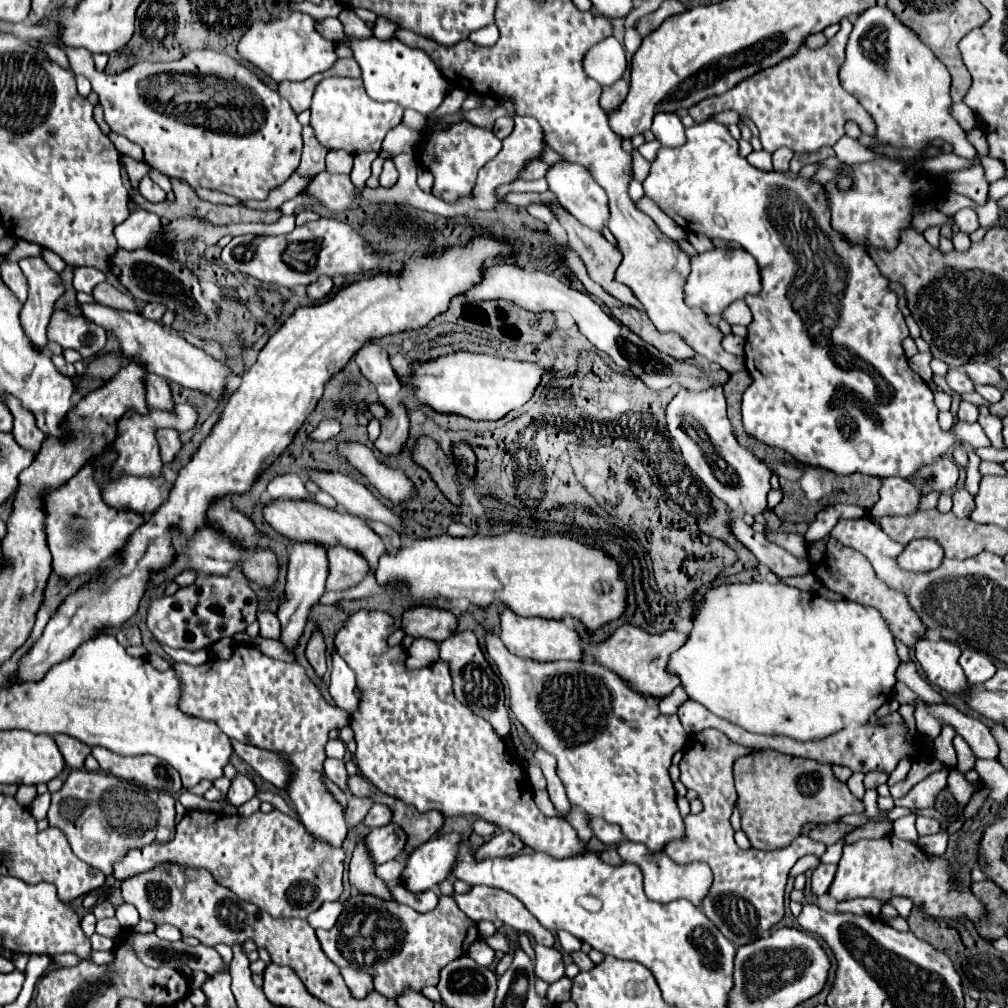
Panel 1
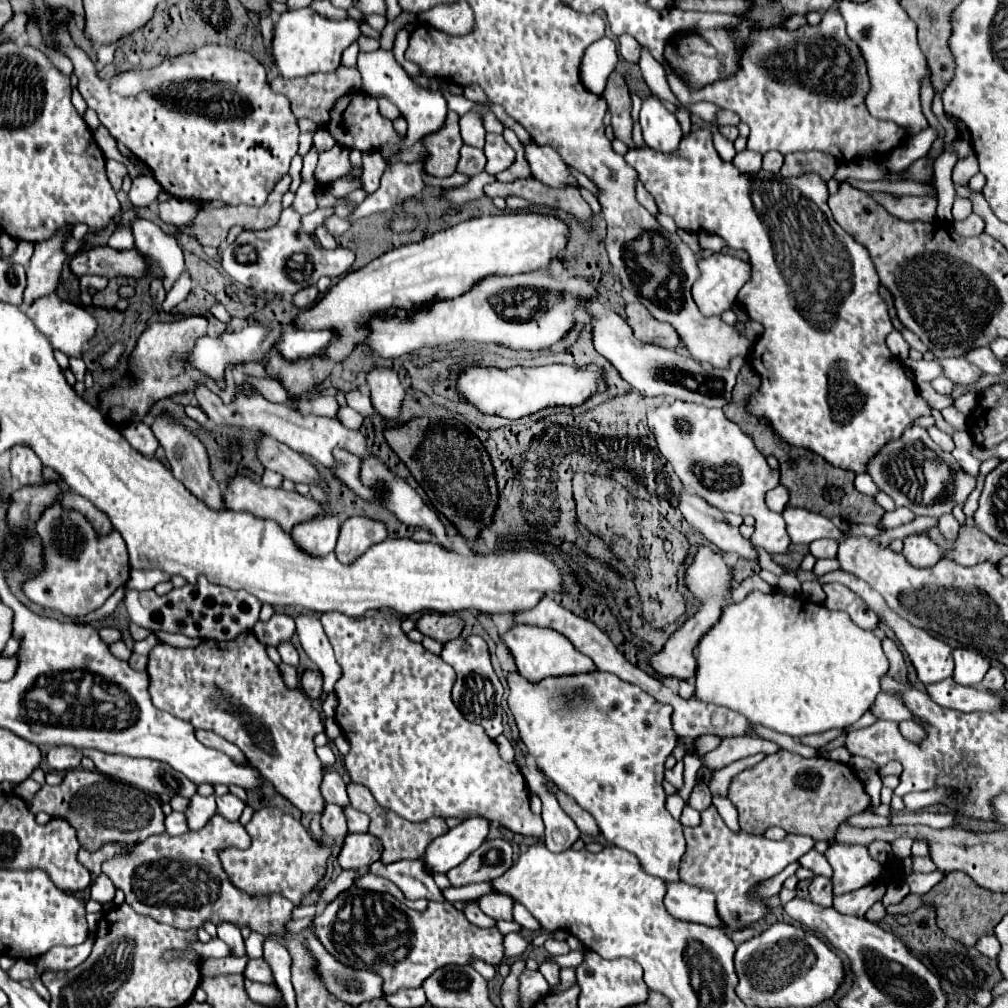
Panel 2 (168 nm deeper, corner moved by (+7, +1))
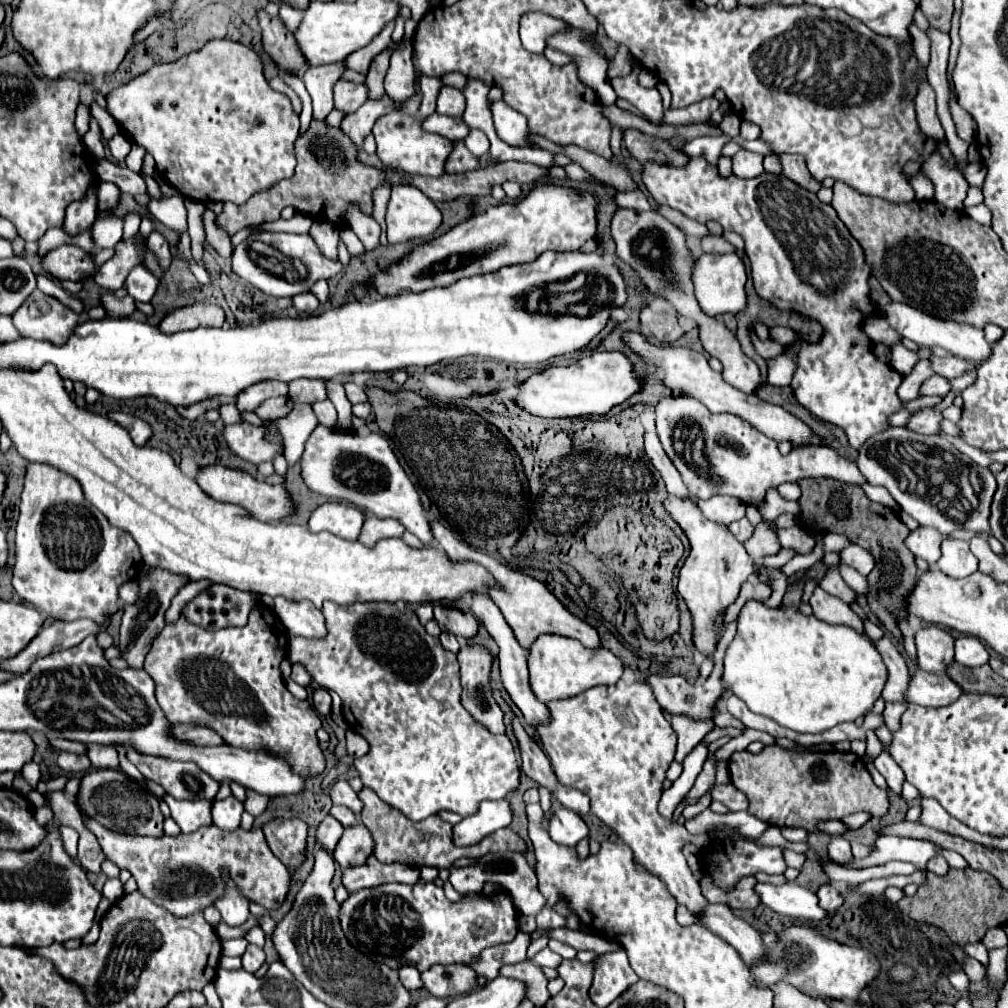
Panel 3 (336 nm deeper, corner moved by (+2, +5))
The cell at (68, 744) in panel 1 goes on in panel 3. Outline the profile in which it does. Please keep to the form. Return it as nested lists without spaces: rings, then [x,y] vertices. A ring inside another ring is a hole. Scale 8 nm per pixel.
[[[62,751],[58,755],[56,763],[66,773],[86,773],[92,769],[92,763],[86,755],[74,755],[74,753],[66,753],[66,751]]]

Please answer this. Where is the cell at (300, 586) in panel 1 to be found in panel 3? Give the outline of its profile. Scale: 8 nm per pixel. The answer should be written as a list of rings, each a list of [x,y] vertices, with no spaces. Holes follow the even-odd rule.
[[[324,503],[310,517],[310,531],[320,533],[328,531],[340,535],[342,539],[358,539],[360,529],[364,525],[364,511],[344,503]]]

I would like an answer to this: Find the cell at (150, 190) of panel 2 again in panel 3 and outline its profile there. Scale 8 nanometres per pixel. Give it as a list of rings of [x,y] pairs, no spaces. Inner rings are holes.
[[[106,159],[96,163],[96,177],[100,177],[100,181],[114,183],[122,193],[130,193],[130,195],[146,193],[146,183],[140,173],[134,173],[122,165],[108,163]]]

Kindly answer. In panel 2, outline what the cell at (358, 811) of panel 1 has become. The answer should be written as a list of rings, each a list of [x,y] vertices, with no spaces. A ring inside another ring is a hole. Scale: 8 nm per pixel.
[[[325,805],[325,811],[321,815],[321,827],[331,837],[345,837],[347,835],[347,817],[345,807],[337,805]]]

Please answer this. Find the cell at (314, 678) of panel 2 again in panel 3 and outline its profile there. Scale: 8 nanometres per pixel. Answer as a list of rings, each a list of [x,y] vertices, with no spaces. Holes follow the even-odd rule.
[[[316,689],[314,695],[312,695],[312,701],[314,701],[314,707],[320,715],[328,717],[330,711],[332,711],[332,699],[330,699],[330,693],[324,691],[324,689]]]

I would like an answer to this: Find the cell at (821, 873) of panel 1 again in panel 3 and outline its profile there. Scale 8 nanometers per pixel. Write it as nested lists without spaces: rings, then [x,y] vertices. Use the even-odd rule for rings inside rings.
[[[822,885],[818,889],[818,899],[820,899],[820,907],[826,909],[828,913],[834,913],[842,905],[842,897],[832,885]]]

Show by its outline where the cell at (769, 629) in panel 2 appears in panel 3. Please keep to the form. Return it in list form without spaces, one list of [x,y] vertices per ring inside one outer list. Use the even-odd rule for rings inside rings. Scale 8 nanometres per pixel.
[[[748,601],[746,607],[740,611],[740,617],[738,617],[738,633],[734,637],[734,641],[730,643],[728,651],[726,651],[726,657],[724,657],[724,683],[732,689],[734,695],[738,695],[752,713],[758,713],[758,715],[764,715],[776,723],[780,723],[782,727],[788,727],[792,731],[798,731],[798,733],[822,733],[826,729],[832,729],[834,725],[838,723],[844,723],[844,721],[854,721],[856,717],[864,715],[866,711],[872,709],[874,701],[880,697],[882,689],[884,689],[884,683],[886,683],[886,671],[884,671],[884,663],[880,659],[880,655],[876,655],[876,649],[872,647],[872,641],[866,637],[866,635],[856,635],[856,631],[852,631],[850,627],[828,627],[828,623],[820,623],[814,615],[806,617],[798,611],[798,607],[778,607],[778,609],[768,609],[764,607],[762,603],[758,601]]]

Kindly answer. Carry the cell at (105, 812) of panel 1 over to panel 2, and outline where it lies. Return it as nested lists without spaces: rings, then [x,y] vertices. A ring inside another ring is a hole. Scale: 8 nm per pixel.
[[[81,767],[67,771],[57,787],[43,785],[29,801],[29,807],[33,813],[45,811],[51,817],[71,823],[77,831],[79,845],[87,851],[97,851],[105,843],[137,845],[151,835],[165,833],[165,813],[161,811],[161,801],[157,797],[99,771],[87,771]]]

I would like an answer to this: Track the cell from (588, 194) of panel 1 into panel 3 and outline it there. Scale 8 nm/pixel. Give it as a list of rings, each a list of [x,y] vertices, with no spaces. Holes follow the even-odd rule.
[[[488,101],[488,109],[492,111],[494,127],[500,139],[506,143],[518,145],[518,147],[528,147],[528,125],[524,115],[514,111],[508,103],[504,101]]]

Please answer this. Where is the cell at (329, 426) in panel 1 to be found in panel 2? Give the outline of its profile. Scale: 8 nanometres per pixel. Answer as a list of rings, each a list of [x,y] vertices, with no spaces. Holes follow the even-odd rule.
[[[341,407],[337,415],[339,415],[337,419],[339,419],[347,429],[359,429],[361,423],[363,423],[363,417],[361,417],[357,411],[353,411],[351,407]]]

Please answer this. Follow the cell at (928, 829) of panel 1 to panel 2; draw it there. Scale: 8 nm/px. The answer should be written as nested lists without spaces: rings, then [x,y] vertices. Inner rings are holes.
[[[901,837],[901,839],[895,839],[893,843],[891,843],[892,851],[895,857],[907,857],[907,855],[911,855],[911,848],[914,841],[911,837]]]

